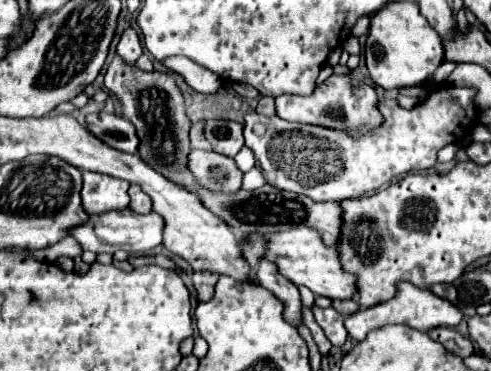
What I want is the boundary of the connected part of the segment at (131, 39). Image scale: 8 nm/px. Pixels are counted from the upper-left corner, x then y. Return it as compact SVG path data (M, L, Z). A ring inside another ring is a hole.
M126 28L120 42L118 42L118 56L126 62L126 64L134 64L142 54L142 44L140 38L136 34L136 30Z

